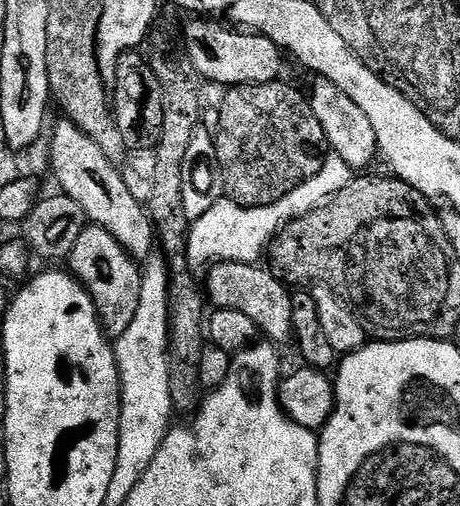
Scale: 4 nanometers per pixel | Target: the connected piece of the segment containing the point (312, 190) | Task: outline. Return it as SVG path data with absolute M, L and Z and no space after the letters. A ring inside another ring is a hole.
M331 152L326 155L320 171L312 179L294 188L275 204L269 204L268 207L243 208L228 200L215 202L203 216L190 223L186 261L192 262L192 267L203 266L202 268L210 267L216 262L258 263L259 257L268 253L276 234L283 227L327 205L330 198L337 196L337 192L349 188L352 177L353 171L349 164L341 156Z

